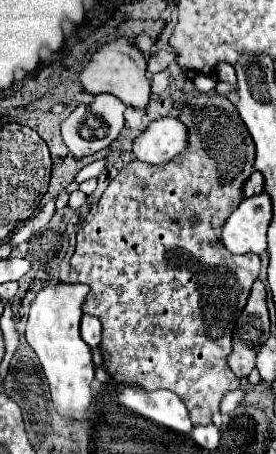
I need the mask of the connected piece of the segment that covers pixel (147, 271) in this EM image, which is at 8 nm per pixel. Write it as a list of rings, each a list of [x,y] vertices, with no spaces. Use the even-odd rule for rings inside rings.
[[[208,92],[208,94],[196,94],[194,98],[188,100],[188,106],[184,106],[184,110],[178,116],[190,132],[190,148],[186,150],[186,154],[174,158],[170,164],[162,164],[162,166],[150,166],[144,162],[130,162],[126,164],[120,174],[108,184],[106,192],[102,194],[100,202],[98,202],[98,210],[94,214],[94,218],[84,224],[84,228],[78,232],[76,238],[76,252],[70,258],[70,266],[74,270],[78,270],[78,282],[80,284],[88,284],[90,286],[90,294],[86,296],[84,302],[84,314],[92,314],[98,316],[102,322],[102,358],[104,358],[104,366],[110,372],[110,376],[116,382],[122,384],[138,384],[144,390],[158,390],[158,388],[166,388],[172,392],[178,392],[178,396],[182,398],[182,402],[188,406],[190,412],[190,420],[198,426],[198,424],[210,424],[212,422],[212,414],[218,412],[220,400],[224,394],[236,390],[240,386],[240,380],[234,376],[234,372],[228,368],[226,358],[232,350],[232,330],[234,324],[250,296],[250,288],[254,284],[254,280],[260,274],[260,258],[254,254],[244,254],[244,256],[234,256],[230,254],[222,242],[220,242],[220,234],[222,234],[222,226],[226,222],[226,216],[230,216],[230,212],[242,202],[242,184],[248,180],[248,176],[254,172],[254,142],[252,136],[248,134],[244,122],[240,120],[236,108],[232,106],[232,102],[226,96],[220,96],[216,92]],[[192,214],[196,214],[196,222],[192,224],[190,218]]]

